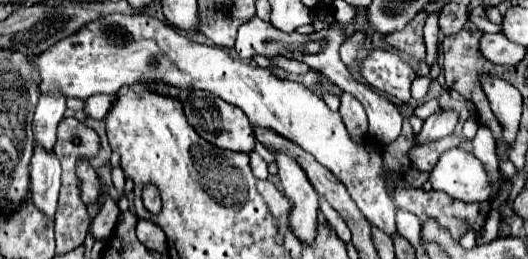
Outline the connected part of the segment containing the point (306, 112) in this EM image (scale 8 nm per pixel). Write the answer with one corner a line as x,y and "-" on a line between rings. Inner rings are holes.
100,16
98,20
82,26
76,34
48,48
46,52
32,56
28,64
40,74
40,94
48,96
52,94
86,100
94,94
116,94
120,86
130,86
138,80
164,80
178,88
208,90
224,98
226,102
242,108
250,124
272,128
310,152
322,166
326,166
336,178
340,178
340,182
348,188
352,200
358,204
360,212
386,234
396,232
394,214
400,206
418,214
420,220
424,220
426,216
434,216
444,228
450,230
456,240
464,230
460,220
468,220
470,226
478,230
488,216
480,210
478,204
454,200
438,190
424,192
422,188
410,188
404,186
402,180
398,180
394,200
390,200
384,186
380,146
376,146
376,142
372,140
370,146
354,144
346,132
340,114
332,112
320,96
292,80
278,80
264,68
252,68
242,60
232,60
218,46
192,42
188,36
172,30
172,26
152,16
-
154,58
156,64
152,66

